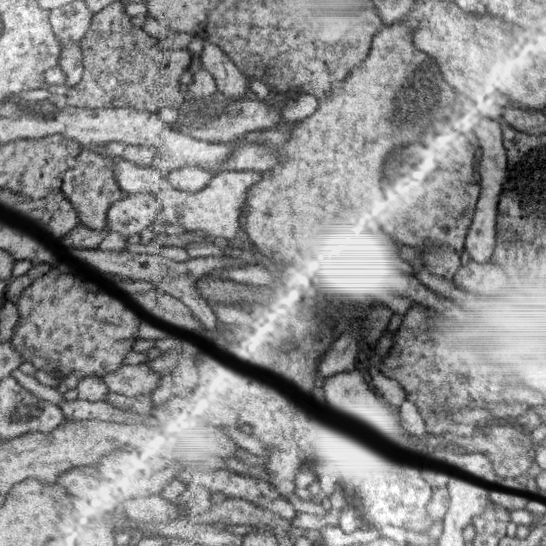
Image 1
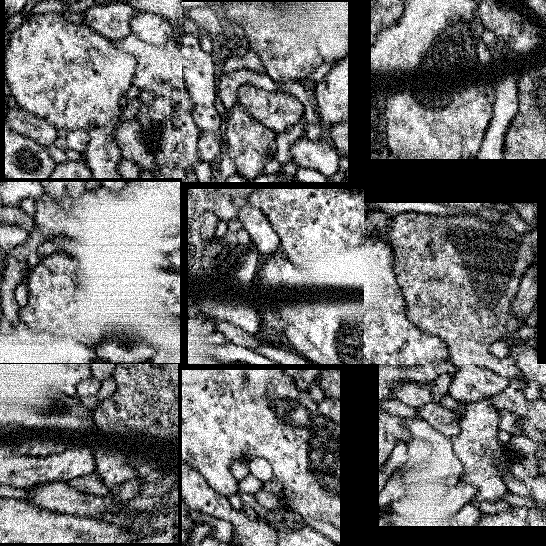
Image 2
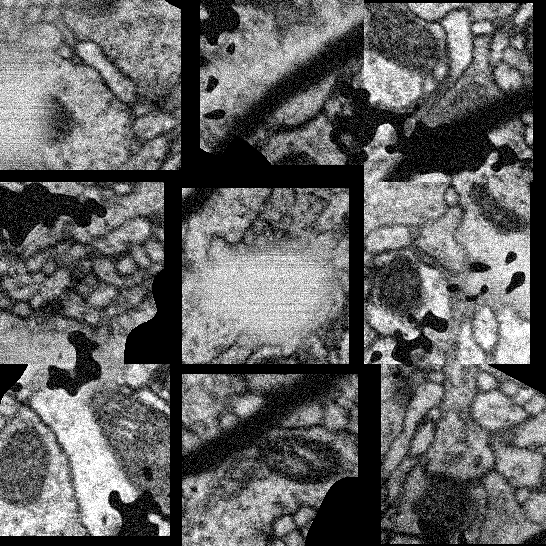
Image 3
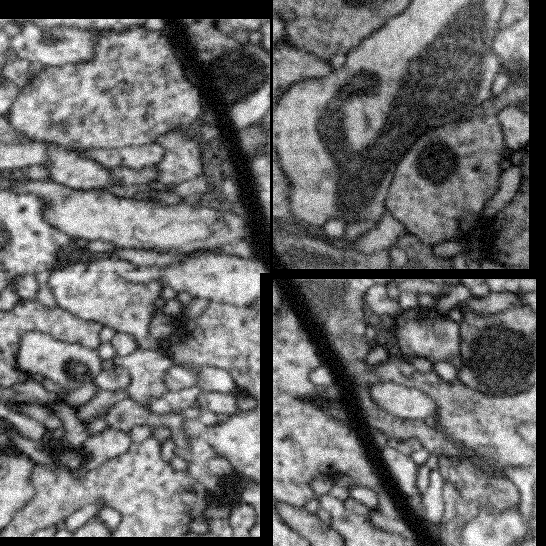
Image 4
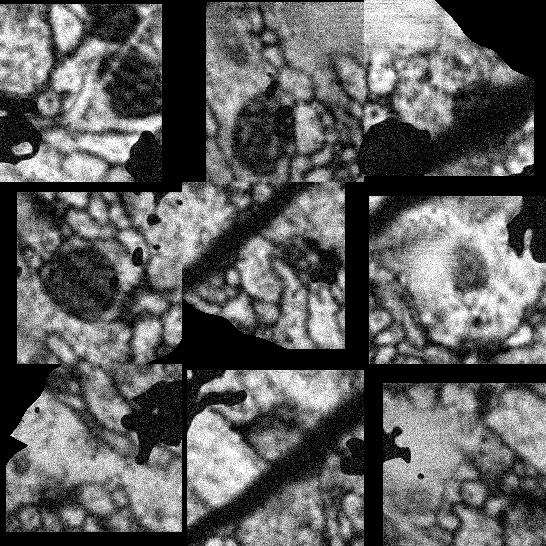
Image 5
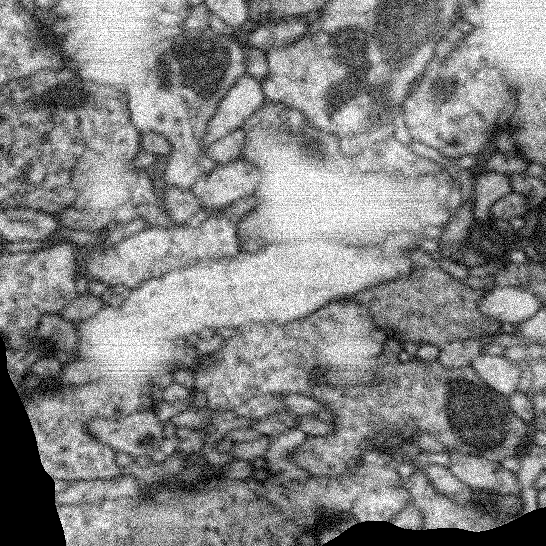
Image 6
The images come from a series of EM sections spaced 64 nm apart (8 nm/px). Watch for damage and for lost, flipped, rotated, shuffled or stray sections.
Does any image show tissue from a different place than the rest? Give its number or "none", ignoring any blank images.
none

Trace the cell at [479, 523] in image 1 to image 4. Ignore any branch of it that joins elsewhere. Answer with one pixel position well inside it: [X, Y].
[457, 512]

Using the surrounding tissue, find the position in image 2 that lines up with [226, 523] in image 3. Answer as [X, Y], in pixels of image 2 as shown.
[242, 412]

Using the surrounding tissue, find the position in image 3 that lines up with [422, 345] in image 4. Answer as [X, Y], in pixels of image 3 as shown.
[200, 406]

